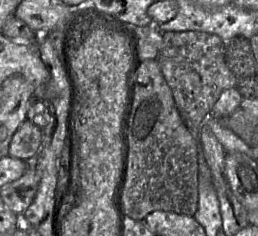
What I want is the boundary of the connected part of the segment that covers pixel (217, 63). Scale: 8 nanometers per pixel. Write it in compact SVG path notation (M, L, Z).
M165 31L162 32L162 46L157 61L161 72L171 88L179 114L189 131L199 141L200 129L204 121L213 116L213 105L221 93L237 87L237 78L229 69L225 61L224 42L215 34L203 31Z

